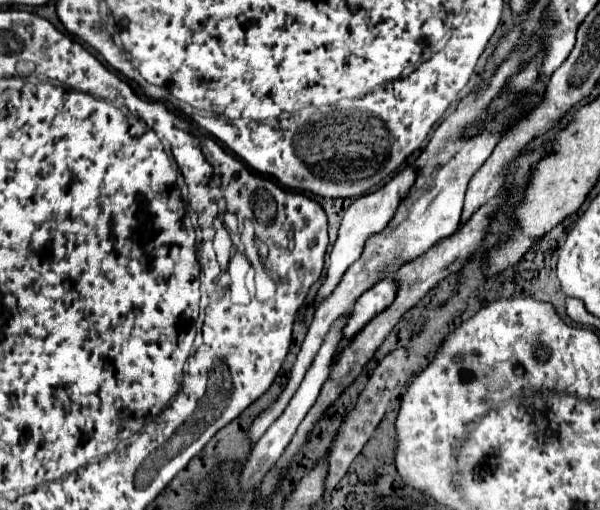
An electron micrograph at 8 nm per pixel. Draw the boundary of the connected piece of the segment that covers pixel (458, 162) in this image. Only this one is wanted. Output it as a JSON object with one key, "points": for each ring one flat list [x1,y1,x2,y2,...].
{"points":[[535,42,523,44,519,48,519,52,513,54,511,60,505,60,493,72,493,76,487,80,487,88,483,92,479,92,479,96,475,96,475,92,467,94,459,102,459,108,451,116,447,116,439,124,439,128,433,132,425,152,415,160,415,166,419,168,419,176,415,180,415,186,411,188,409,196,401,202,395,218,389,222,389,226,381,234,375,234,367,240,361,258,355,264,351,264,351,268,345,272,345,276,343,276,341,284,335,288,335,292,315,310,315,318,309,326,309,332,307,332,303,346,297,354,297,360,289,372,287,386,283,388,281,396,271,404,271,408,267,408,267,412,261,412,259,420,255,420,255,424,251,424,251,446,255,446,259,436,263,436,263,432,283,414,283,408,287,408,291,396,295,394,295,388,299,388,307,368,311,366,311,360,315,358,315,352,319,352,319,348,323,344,323,336,327,336,327,332,331,330,331,324,335,324,335,320,339,320,339,316,343,316,343,312,347,312,347,308,351,308,363,292,367,292,375,282,379,282,379,272,383,272,383,268,391,268,391,272,387,272,387,276,383,276,383,278,391,278,395,274,395,268,399,268,399,264,403,264,403,260,413,260,415,256,423,256,423,252,427,252,427,248,431,248,431,244,439,242,443,236,451,236,451,232,457,230,467,184,469,184,471,176,479,170,479,166,491,156,497,142,501,140,499,130,509,120,509,116,517,112,517,102,511,108,507,108,503,114,499,114,489,124,489,128,483,134,475,136,473,140,469,140,469,142,459,140,459,134,463,128,479,122,479,118,483,116,483,110,503,90,505,80,511,74,515,74,521,68,523,60,531,58,537,52,537,48,539,48,539,44,535,44]]}

